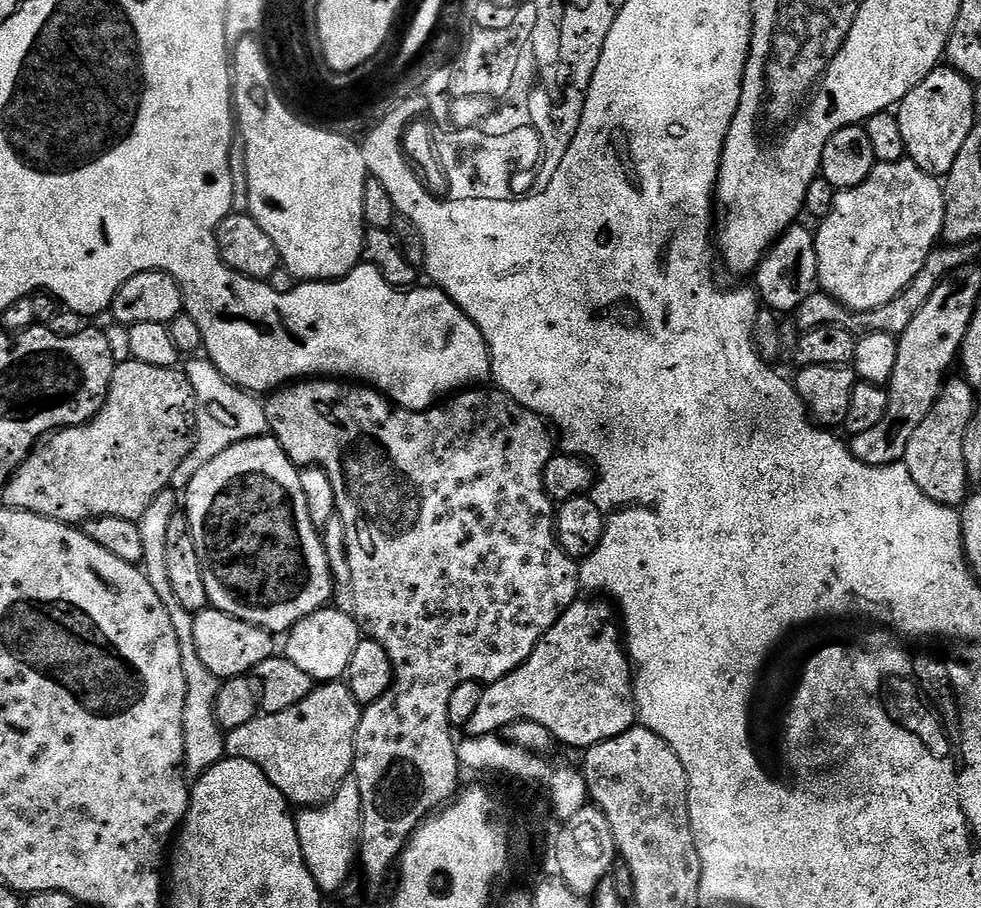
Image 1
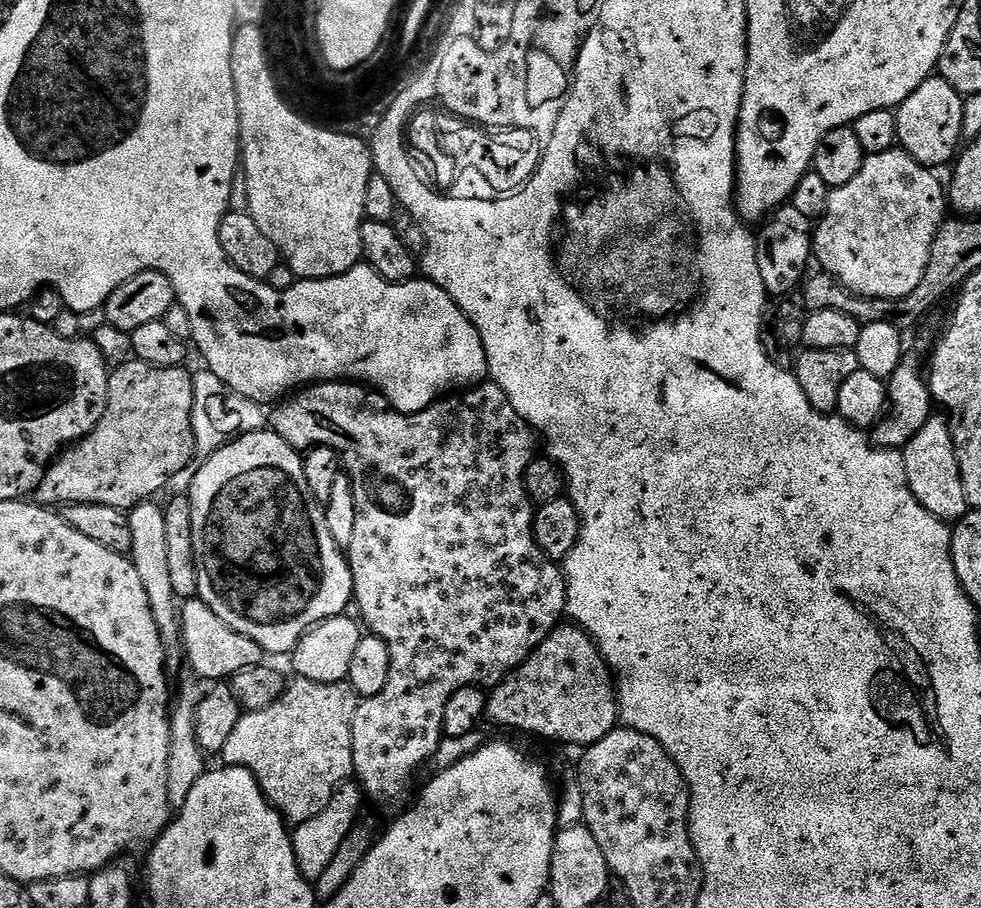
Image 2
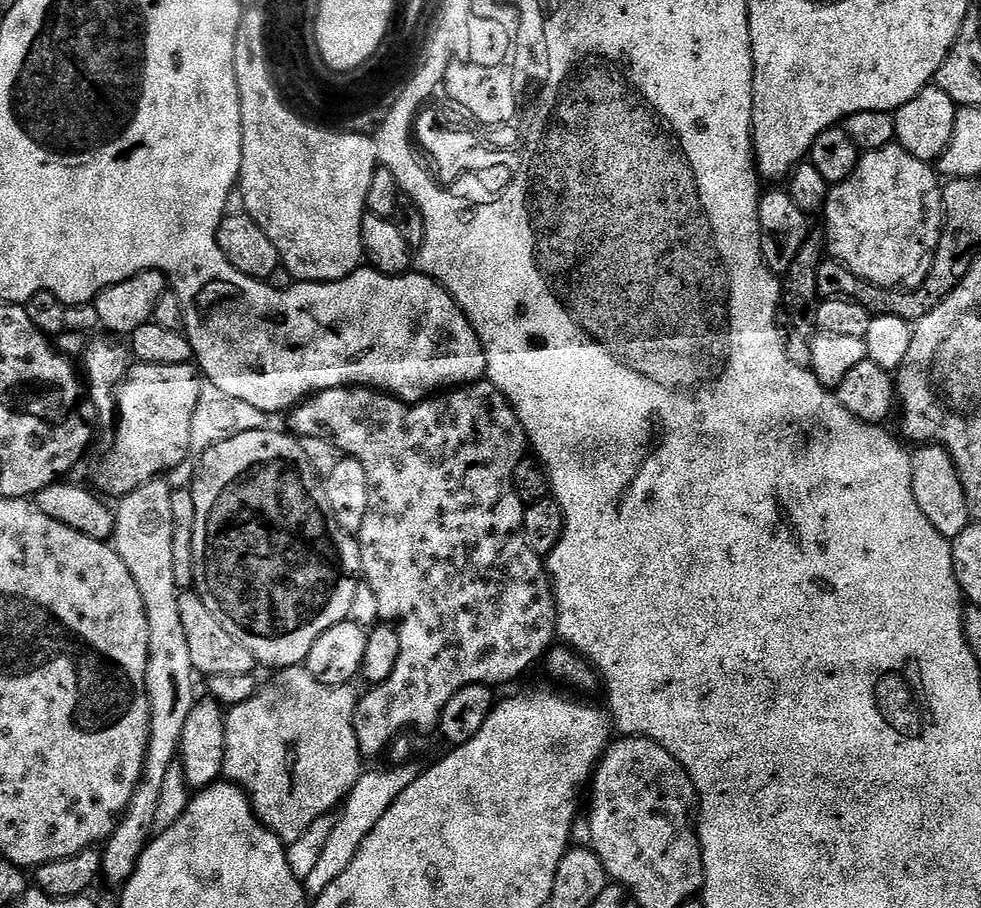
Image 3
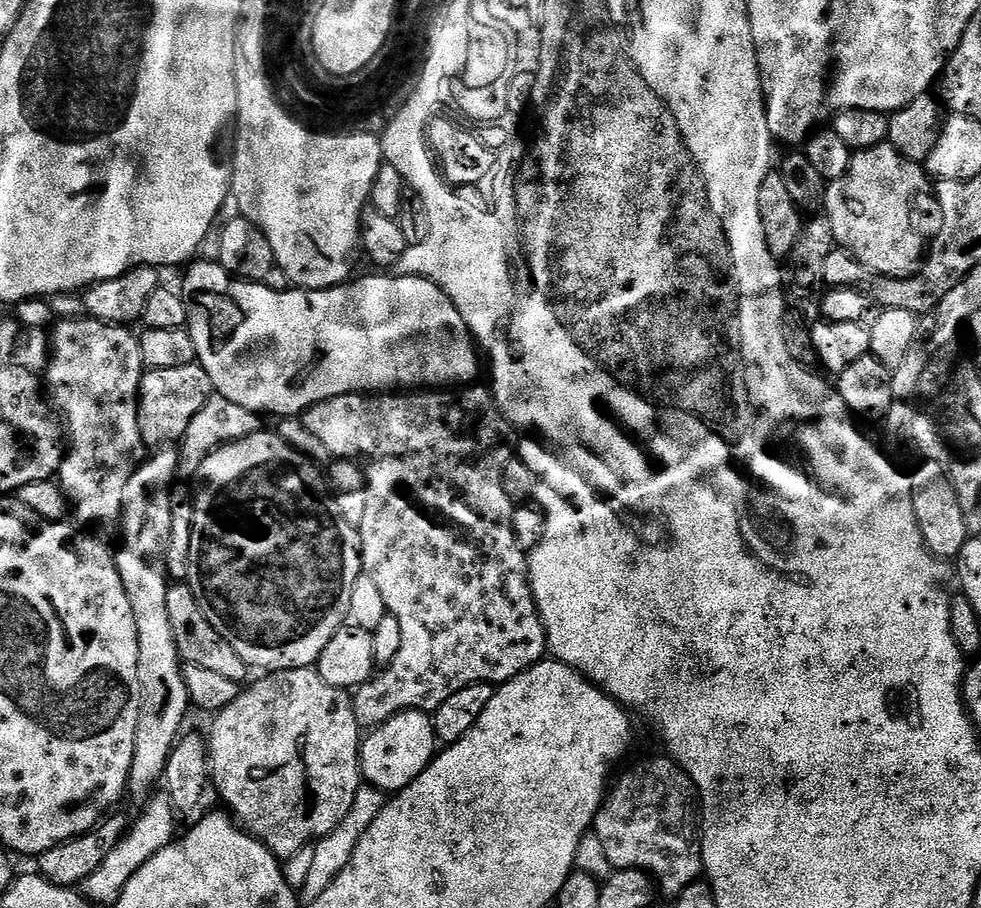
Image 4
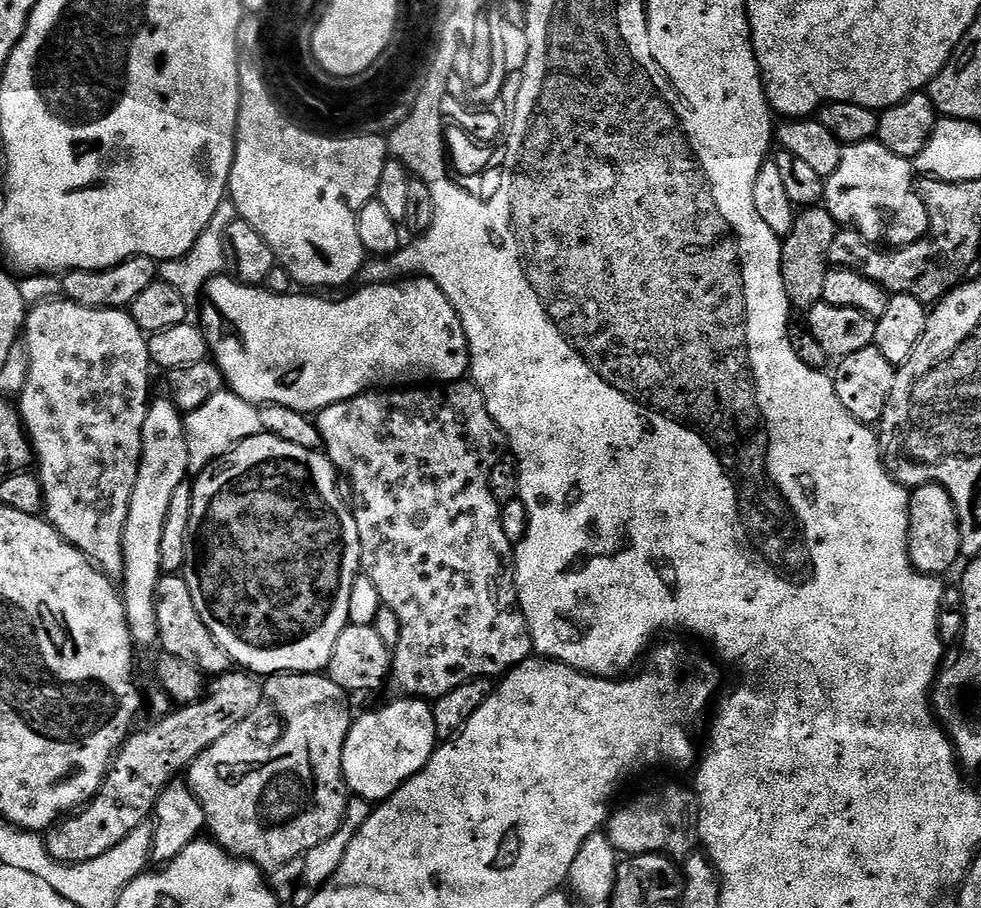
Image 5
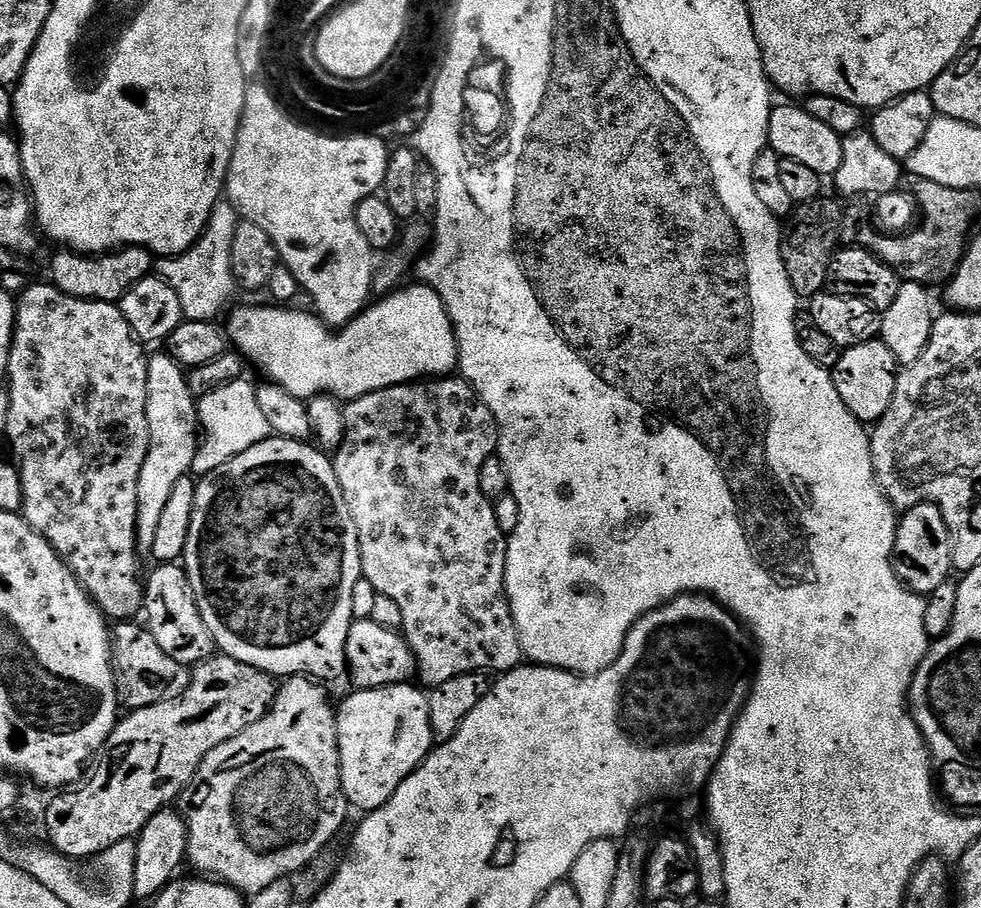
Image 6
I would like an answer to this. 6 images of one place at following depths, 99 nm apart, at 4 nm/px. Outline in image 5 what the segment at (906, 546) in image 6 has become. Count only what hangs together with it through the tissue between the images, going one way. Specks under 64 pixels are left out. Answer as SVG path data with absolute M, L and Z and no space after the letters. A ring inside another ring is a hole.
M923 484L920 488L911 489L908 497L908 553L913 566L928 576L945 574L944 572L950 571L955 566L956 559L961 559L958 514L954 510L950 494L941 484Z

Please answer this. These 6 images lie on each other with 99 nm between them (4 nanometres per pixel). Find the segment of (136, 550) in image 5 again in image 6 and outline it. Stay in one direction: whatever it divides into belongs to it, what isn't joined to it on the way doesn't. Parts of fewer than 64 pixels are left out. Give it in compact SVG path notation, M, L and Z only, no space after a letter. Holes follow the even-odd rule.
M155 354L148 357L146 374L146 422L150 426L150 446L142 474L138 474L138 518L136 519L136 547L141 553L151 553L154 534L162 519L162 510L170 499L178 478L192 472L196 451L200 449L200 414L197 397L190 390L185 369L173 356Z

